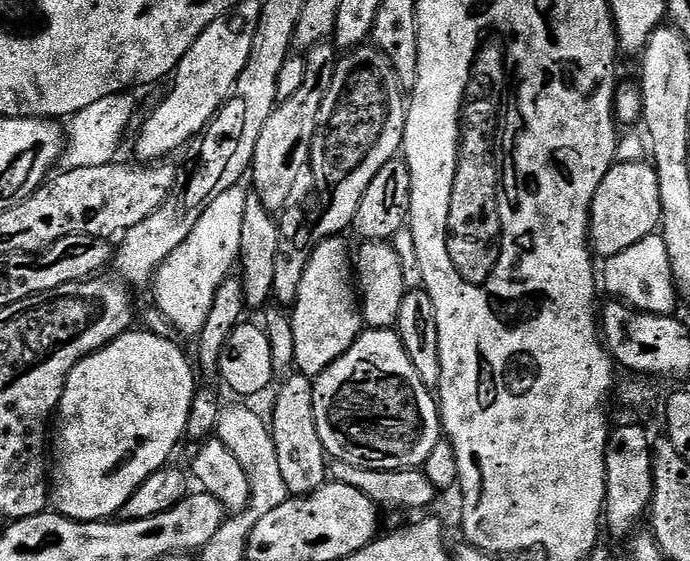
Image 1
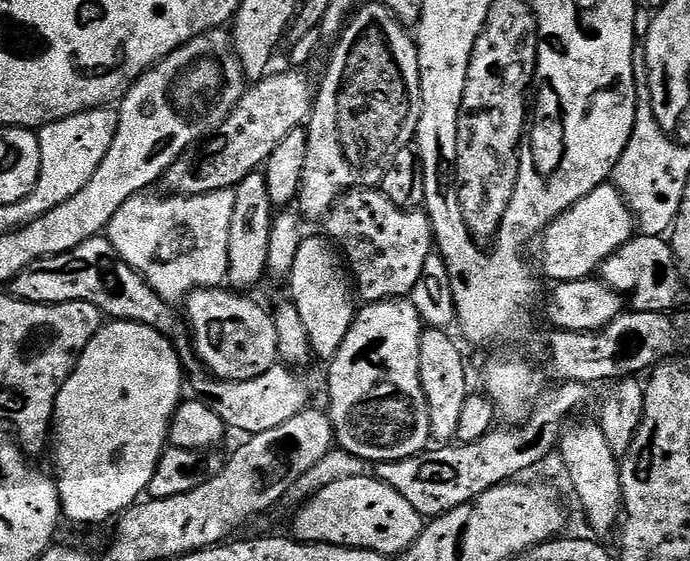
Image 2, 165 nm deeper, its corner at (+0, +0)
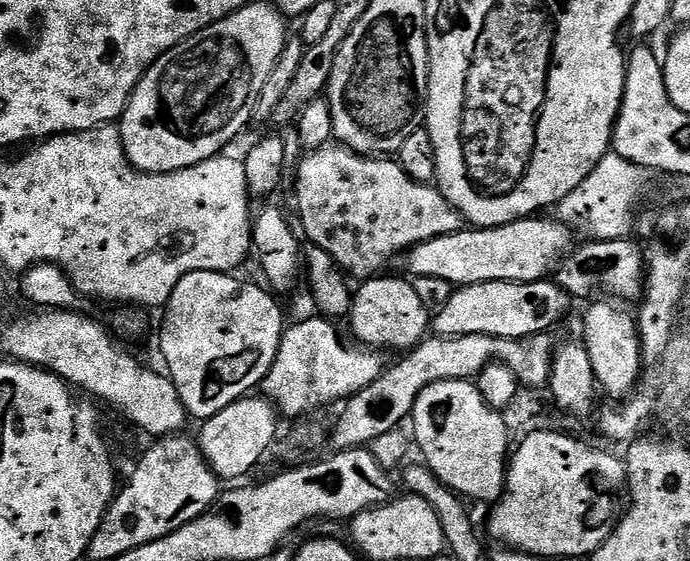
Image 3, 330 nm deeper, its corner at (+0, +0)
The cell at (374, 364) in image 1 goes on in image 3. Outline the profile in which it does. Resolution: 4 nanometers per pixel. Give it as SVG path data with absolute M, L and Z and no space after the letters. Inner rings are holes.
M388 275L365 280L355 289L350 313L350 332L359 343L370 348L411 350L429 335L430 310L422 302L422 298L418 298L415 283L407 279L395 280Z

